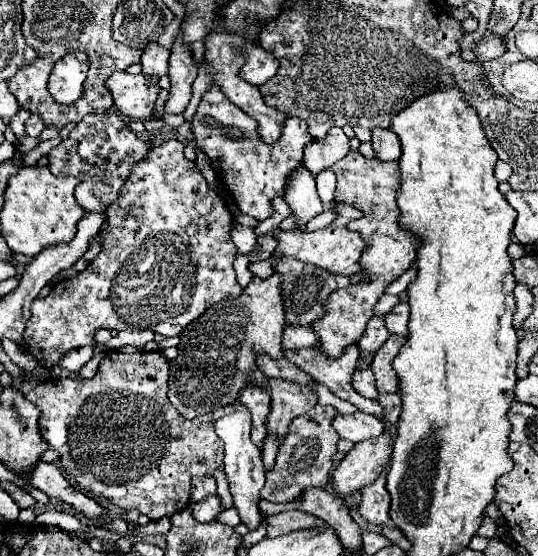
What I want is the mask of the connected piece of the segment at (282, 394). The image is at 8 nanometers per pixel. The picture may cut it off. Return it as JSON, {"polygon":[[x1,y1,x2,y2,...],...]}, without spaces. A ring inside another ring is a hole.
{"polygon":[[270,379,272,411,266,421,268,433,276,433,280,441,288,435,288,425,294,417,304,415,316,405,316,395,310,385,296,385,282,379]]}

